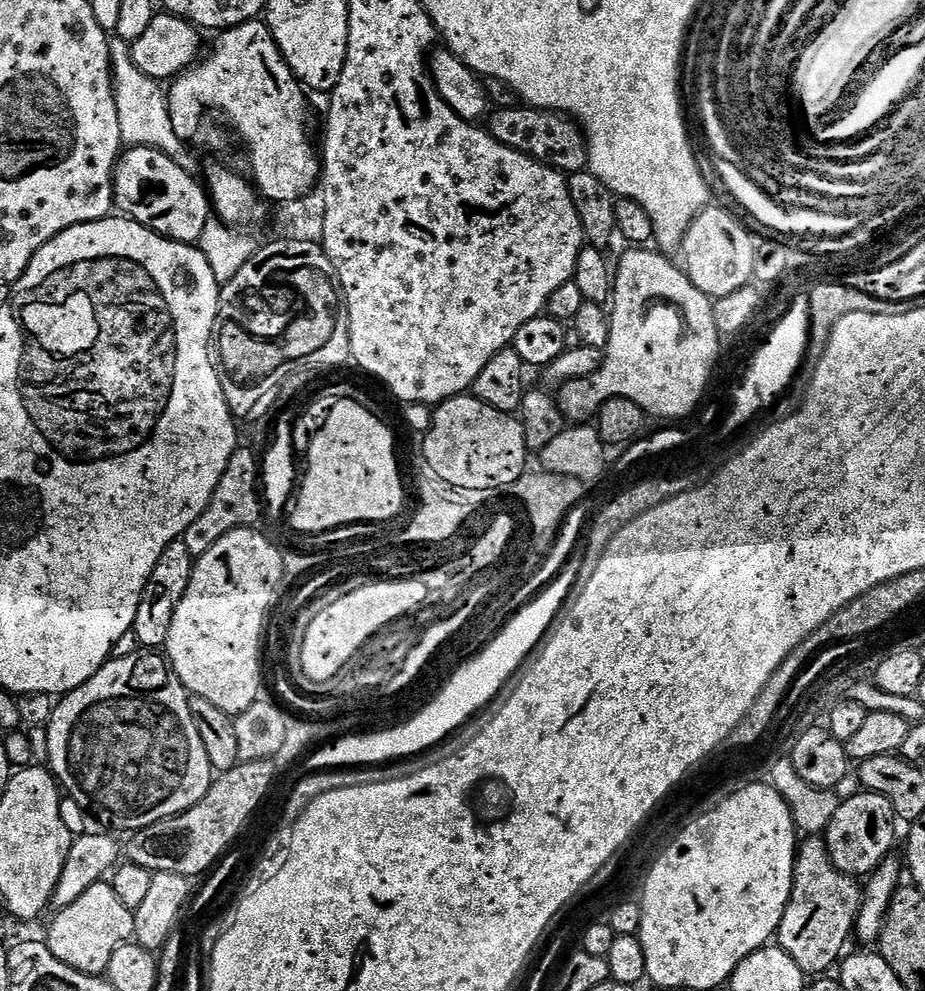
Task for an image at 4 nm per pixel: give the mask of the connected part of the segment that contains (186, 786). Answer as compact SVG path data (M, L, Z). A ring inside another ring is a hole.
M141 650L126 658L112 658L82 686L59 701L48 728L52 732L72 732L68 744L60 744L53 754L55 775L65 789L76 795L84 808L105 812L116 828L139 830L159 820L190 810L210 790L214 769L202 744L202 734L194 726L190 693L159 651Z

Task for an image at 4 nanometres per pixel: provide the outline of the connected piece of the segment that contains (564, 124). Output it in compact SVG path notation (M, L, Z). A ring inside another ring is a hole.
M496 108L487 117L487 131L504 146L510 146L559 172L571 174L583 172L588 166L588 138L583 128L562 112L547 112L545 108Z

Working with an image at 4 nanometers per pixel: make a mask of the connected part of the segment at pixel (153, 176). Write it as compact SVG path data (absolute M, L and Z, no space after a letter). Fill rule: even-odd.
M129 147L116 166L114 204L127 219L136 220L159 236L195 245L210 219L210 197L198 180L158 149Z

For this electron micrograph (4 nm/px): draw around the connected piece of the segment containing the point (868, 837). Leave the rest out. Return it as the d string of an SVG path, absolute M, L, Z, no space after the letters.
M861 790L856 796L841 801L824 831L832 865L842 873L860 878L873 874L877 866L893 853L896 824L898 817L890 800L877 792Z

